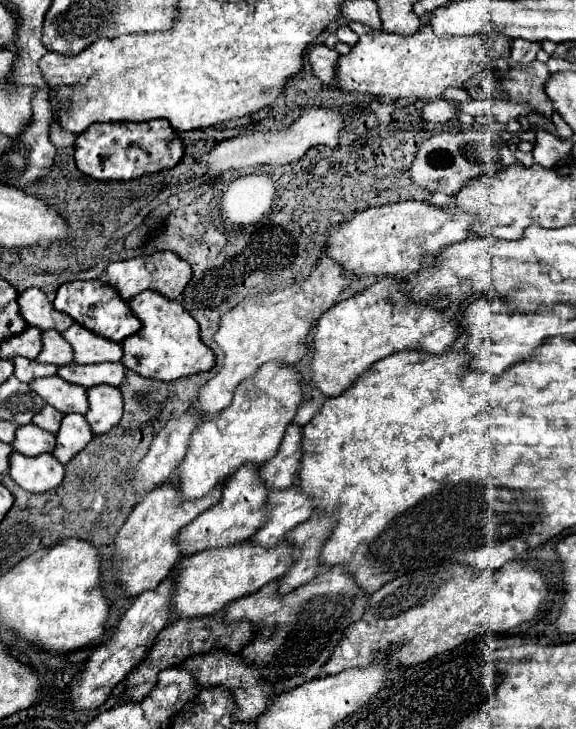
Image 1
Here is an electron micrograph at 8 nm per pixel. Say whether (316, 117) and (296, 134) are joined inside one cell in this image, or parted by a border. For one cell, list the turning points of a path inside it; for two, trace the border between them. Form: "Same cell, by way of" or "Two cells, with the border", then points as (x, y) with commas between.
Same cell, by way of (305, 125)

